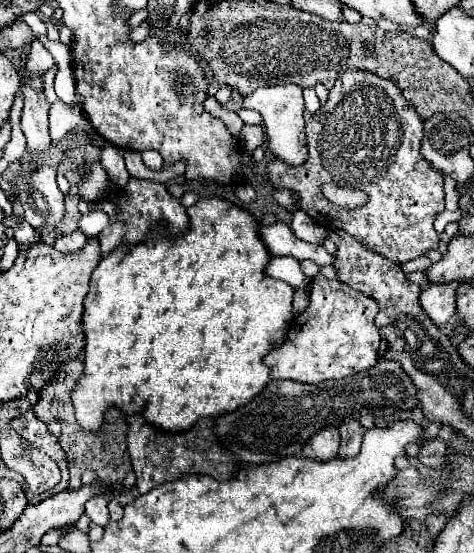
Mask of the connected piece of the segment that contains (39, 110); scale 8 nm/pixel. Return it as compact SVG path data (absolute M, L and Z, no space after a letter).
M21 55L21 67L19 75L23 79L21 91L23 91L23 113L21 113L21 129L27 137L27 149L29 151L47 151L51 147L49 137L49 103L43 93L43 73L27 73L25 71L27 57Z

